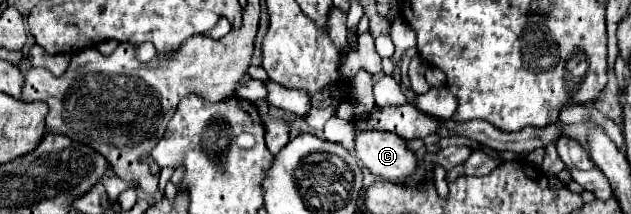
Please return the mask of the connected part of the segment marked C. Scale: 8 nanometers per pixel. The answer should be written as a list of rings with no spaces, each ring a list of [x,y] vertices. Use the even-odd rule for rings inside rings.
[[[390,131],[358,133],[354,143],[358,159],[370,169],[372,175],[384,181],[406,179],[418,167],[414,151],[408,149],[400,135],[392,135]]]

